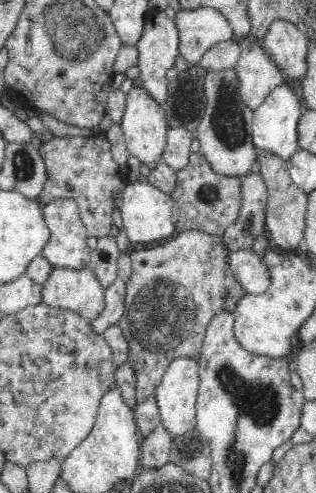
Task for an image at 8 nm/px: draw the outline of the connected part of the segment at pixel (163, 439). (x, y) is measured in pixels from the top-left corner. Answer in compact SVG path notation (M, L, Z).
M163 423L146 434L145 437L141 437L139 466L152 468L162 466L170 461L170 453L173 449L171 442L172 435Z

